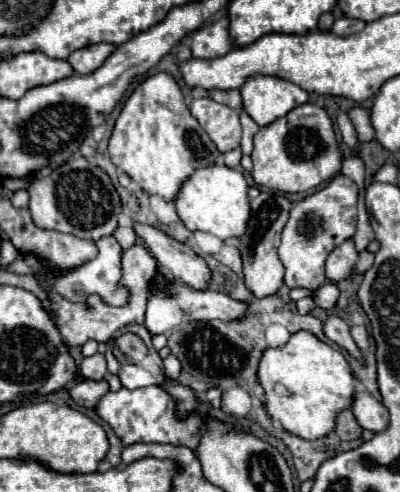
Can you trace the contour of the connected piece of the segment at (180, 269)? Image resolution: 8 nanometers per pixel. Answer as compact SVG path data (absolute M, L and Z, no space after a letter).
M134 222L134 230L144 240L164 274L180 278L180 282L196 290L208 288L208 266L204 266L204 260L190 246L184 246L164 232L140 222Z

